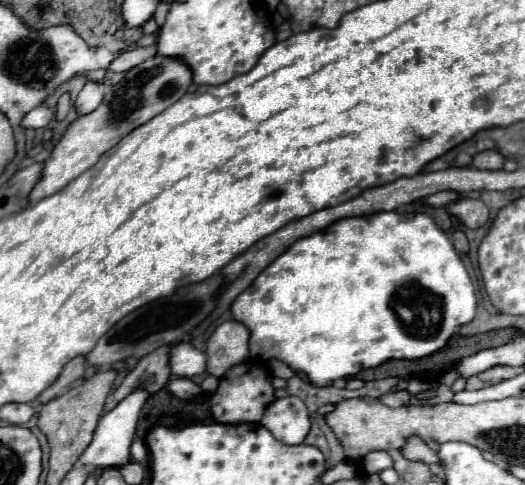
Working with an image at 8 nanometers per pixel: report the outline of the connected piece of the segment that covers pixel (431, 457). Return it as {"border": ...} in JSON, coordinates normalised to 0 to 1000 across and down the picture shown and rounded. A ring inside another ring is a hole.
{"border":[[[783,901],[764,930],[768,930],[768,938],[771,938],[775,946],[794,946],[794,951],[810,951],[810,955],[836,955],[832,934],[821,930],[821,926],[813,922],[813,913],[802,909],[798,901]]]}

